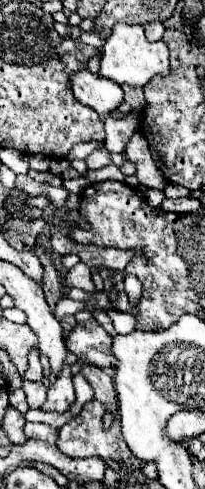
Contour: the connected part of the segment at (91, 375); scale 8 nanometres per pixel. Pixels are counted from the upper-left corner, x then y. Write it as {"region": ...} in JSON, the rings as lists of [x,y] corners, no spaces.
{"region":[[[92,366],[92,368],[82,368],[80,370],[82,376],[90,382],[90,386],[94,388],[94,400],[102,402],[106,406],[106,414],[104,414],[104,428],[110,430],[112,428],[112,422],[118,418],[118,402],[116,402],[116,394],[114,394],[114,384],[112,384],[112,378]]]}

